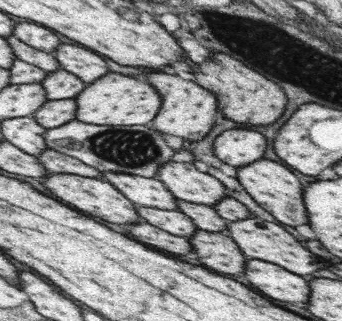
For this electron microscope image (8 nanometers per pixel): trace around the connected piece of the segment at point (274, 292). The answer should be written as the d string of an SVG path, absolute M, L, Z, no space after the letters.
M250 259L246 261L244 277L272 299L288 303L306 303L310 297L310 287L304 277L288 273L286 269L280 269L274 263Z

